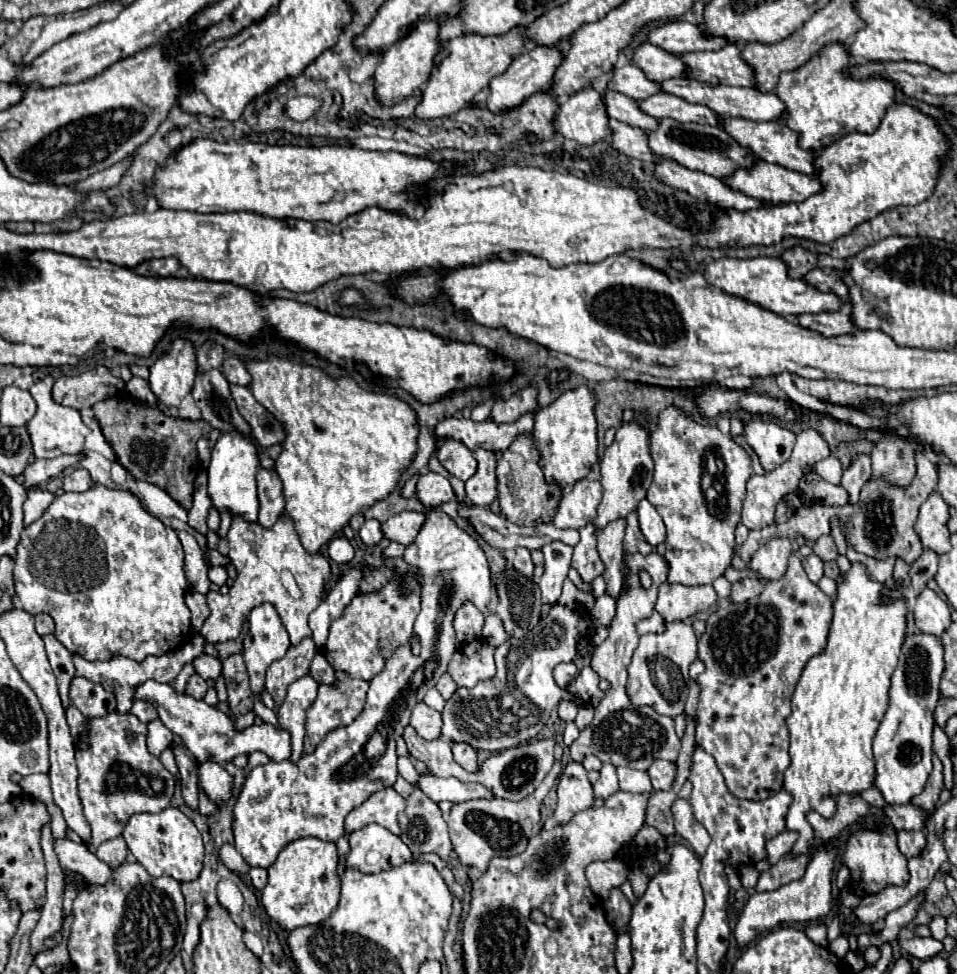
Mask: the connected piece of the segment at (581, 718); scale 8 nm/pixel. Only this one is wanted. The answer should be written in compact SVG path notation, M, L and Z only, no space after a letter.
M581 704L579 714L575 718L575 726L579 730L583 730L583 728L587 728L591 724L591 720L593 720L593 706L591 704Z

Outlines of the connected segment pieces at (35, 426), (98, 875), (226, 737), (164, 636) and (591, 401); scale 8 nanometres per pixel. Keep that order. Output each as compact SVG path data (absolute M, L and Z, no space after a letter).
M45 376L43 380L39 380L37 384L33 384L29 388L33 400L37 402L37 414L31 418L31 422L27 424L27 430L31 434L31 442L33 442L33 454L35 458L55 458L61 454L79 454L85 442L85 436L91 432L83 422L81 422L81 414L73 408L65 408L57 402L53 402L51 398L51 384L55 380L51 376Z
M61 838L53 840L53 846L61 868L81 872L81 876L85 876L85 880L91 884L101 884L101 880L109 880L109 864L101 862L95 854L91 854L85 844L75 844L69 838Z
M149 680L149 684L143 684L137 688L137 698L153 704L159 712L161 722L181 738L181 742L187 746L187 750L197 758L197 762L231 762L239 754L251 754L251 752L265 752L271 760L283 762L291 756L291 734L273 724L253 724L243 730L235 728L235 720L221 712L215 706L205 704L203 700L195 700L187 694L177 694L169 684L157 684L155 680Z
M101 484L93 486L87 492L65 492L53 500L53 504L43 512L43 516L27 526L21 532L21 540L17 544L17 556L15 556L15 596L13 596L13 608L21 608L29 614L41 614L47 612L55 620L55 636L57 640L71 652L79 654L85 660L109 660L113 656L125 656L135 662L143 662L147 656L163 656L171 652L173 648L181 646L185 642L185 636L191 634L191 610L185 604L185 594L189 590L187 578L185 578L185 562L183 562L183 548L177 538L177 532L169 526L165 526L159 518L151 516L139 498L125 490L109 490Z
M587 386L565 390L553 404L539 408L535 414L535 444L541 452L541 464L545 478L557 482L563 488L573 486L585 478L591 466L597 462L597 420L595 420L597 398Z

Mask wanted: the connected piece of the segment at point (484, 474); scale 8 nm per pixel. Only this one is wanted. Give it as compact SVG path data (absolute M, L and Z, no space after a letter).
M475 450L475 460L479 462L477 472L465 482L465 494L471 504L491 504L497 498L495 490L495 454L487 450Z

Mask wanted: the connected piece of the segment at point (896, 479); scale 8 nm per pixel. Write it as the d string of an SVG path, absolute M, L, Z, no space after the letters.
M883 434L871 452L873 460L873 476L883 478L895 486L905 486L915 476L915 450L909 440L899 438L895 434Z

